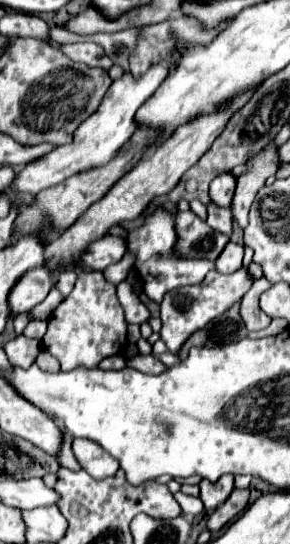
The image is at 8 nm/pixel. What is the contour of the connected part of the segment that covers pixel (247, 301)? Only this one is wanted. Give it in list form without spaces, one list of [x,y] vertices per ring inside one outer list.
[[[258,279],[254,281],[254,285],[250,287],[250,291],[242,297],[242,305],[240,305],[240,317],[246,323],[248,331],[260,331],[266,329],[270,325],[270,317],[258,307],[258,297],[262,291],[266,291],[270,287],[270,283],[266,283],[266,279]]]

